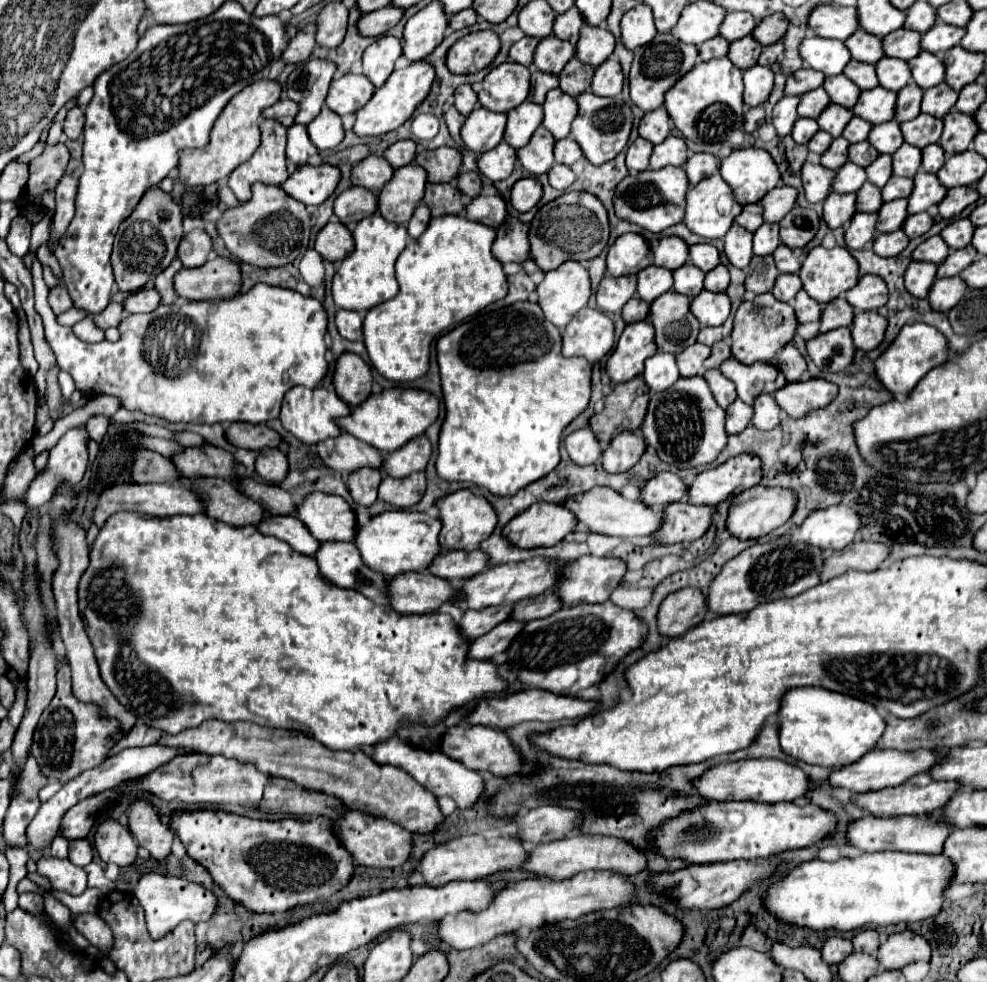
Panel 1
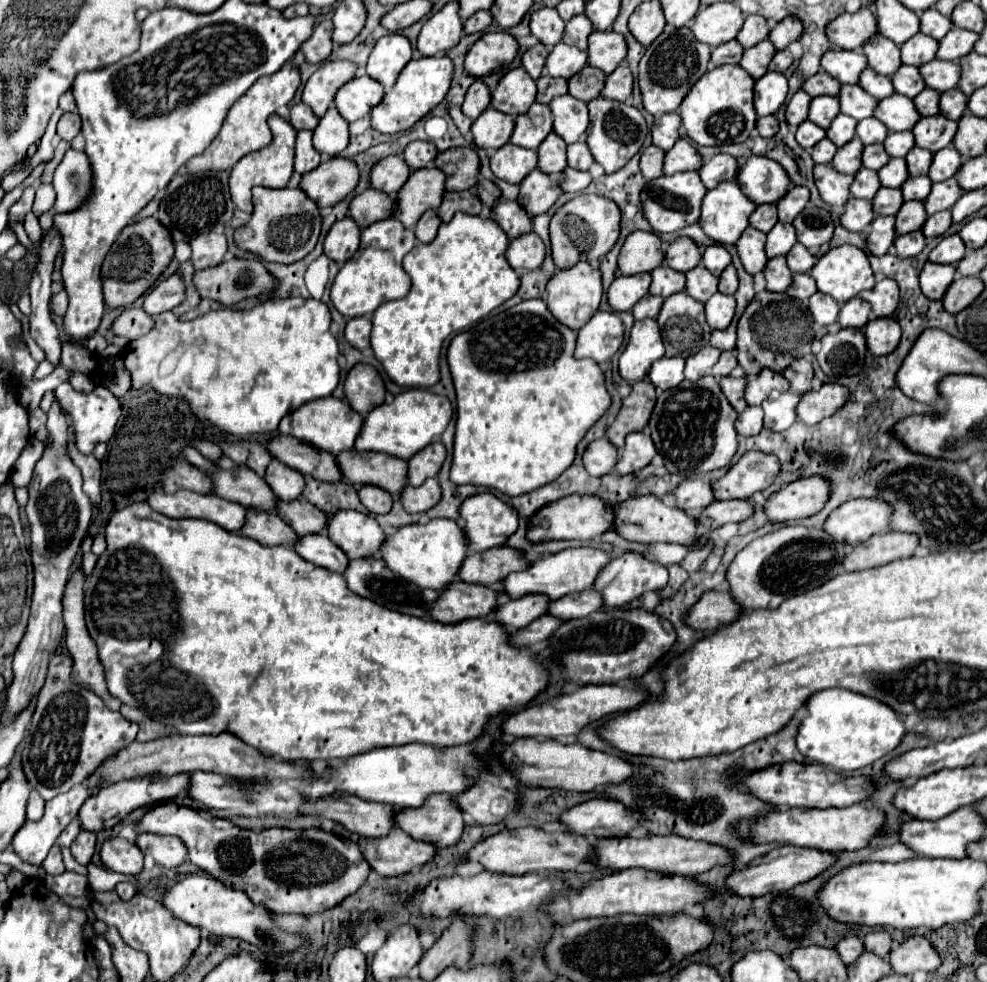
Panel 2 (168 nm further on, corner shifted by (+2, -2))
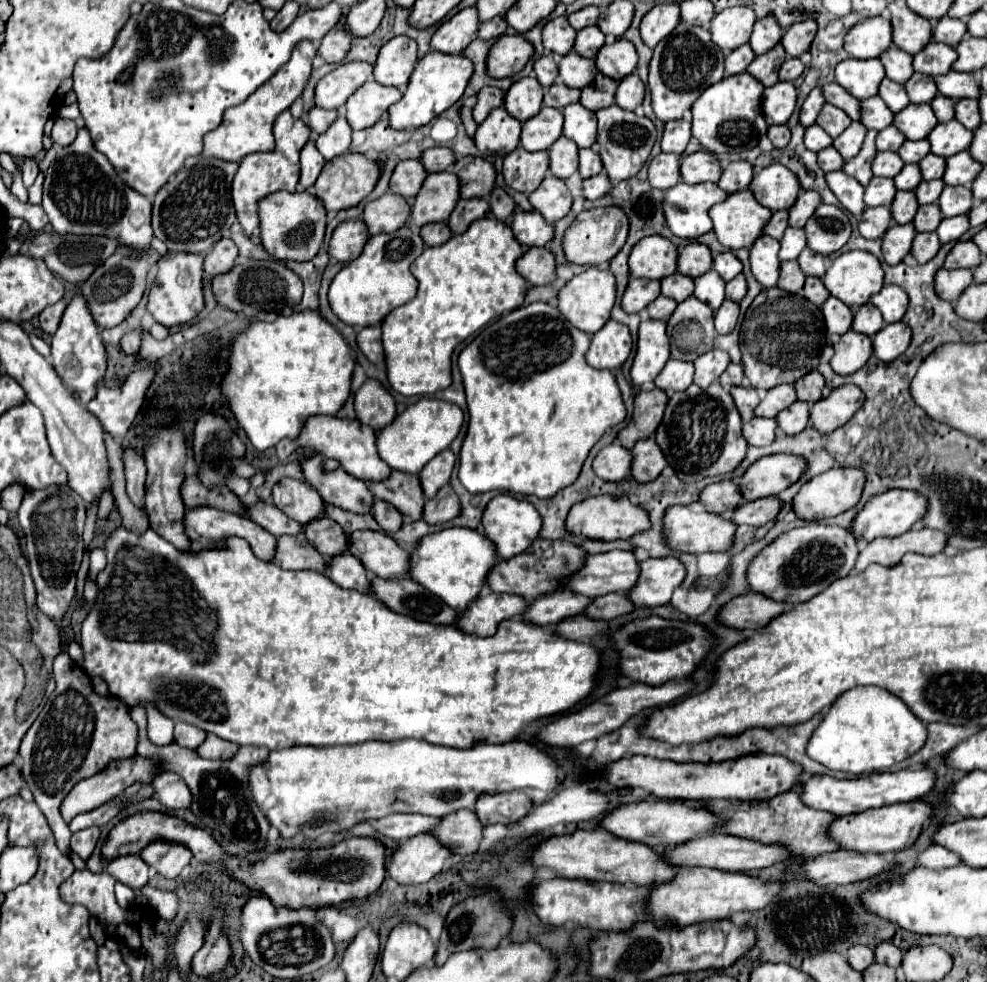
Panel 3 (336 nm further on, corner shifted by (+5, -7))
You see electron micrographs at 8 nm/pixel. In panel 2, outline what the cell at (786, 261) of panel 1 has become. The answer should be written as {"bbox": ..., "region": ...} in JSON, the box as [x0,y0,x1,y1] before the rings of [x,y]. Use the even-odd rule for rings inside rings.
{"bbox":[786,242,816,272],"region":[[[800,242],[794,244],[794,248],[786,254],[788,266],[792,268],[792,272],[810,272],[812,264],[816,264],[816,256],[810,254],[808,248],[804,248]]]}

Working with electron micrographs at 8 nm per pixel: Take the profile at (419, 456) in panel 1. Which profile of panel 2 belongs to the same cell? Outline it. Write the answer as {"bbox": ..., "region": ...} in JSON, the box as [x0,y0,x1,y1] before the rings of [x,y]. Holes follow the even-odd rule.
{"bbox":[408,442,446,486],"region":[[[432,442],[428,448],[420,450],[412,460],[408,460],[408,484],[418,486],[426,478],[436,476],[446,460],[446,448],[442,442]]]}

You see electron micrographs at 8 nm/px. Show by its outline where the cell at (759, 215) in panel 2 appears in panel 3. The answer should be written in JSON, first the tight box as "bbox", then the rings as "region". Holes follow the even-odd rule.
{"bbox":[763,211,787,239],"region":[[[773,211],[771,219],[763,227],[763,235],[769,235],[773,239],[781,239],[781,233],[787,227],[787,211]]]}

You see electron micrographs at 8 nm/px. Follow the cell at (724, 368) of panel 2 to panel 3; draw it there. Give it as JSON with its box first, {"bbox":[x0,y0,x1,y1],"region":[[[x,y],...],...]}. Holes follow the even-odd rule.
{"bbox":[719,363,743,389],"region":[[[731,363],[731,365],[725,369],[725,373],[719,377],[719,383],[721,383],[725,389],[729,389],[729,387],[741,383],[741,381],[743,381],[743,367],[741,367],[741,365],[735,365],[735,363]]]}

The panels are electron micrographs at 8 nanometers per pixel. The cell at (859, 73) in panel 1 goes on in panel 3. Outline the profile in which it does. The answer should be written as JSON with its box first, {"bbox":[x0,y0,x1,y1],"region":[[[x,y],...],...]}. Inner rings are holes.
{"bbox":[879,77,909,113],"region":[[[887,77],[879,85],[879,97],[885,101],[885,105],[889,109],[893,109],[893,113],[897,113],[901,107],[905,107],[909,103],[907,93],[905,93],[905,87],[899,85],[899,83],[889,81]]]}

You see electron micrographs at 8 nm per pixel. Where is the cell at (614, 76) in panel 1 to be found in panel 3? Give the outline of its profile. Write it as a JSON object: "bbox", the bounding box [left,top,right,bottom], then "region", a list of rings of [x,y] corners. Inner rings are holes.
{"bbox":[615,73,645,111],"region":[[[631,73],[619,81],[617,93],[615,93],[615,105],[627,111],[635,111],[635,107],[641,105],[645,93],[645,85],[637,77],[637,73]]]}

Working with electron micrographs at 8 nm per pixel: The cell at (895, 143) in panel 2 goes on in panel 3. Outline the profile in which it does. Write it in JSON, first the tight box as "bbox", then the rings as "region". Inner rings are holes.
{"bbox":[897,139,929,163],"region":[[[921,139],[921,141],[905,141],[897,155],[905,161],[905,163],[917,163],[921,161],[921,157],[925,157],[929,153],[929,141]]]}

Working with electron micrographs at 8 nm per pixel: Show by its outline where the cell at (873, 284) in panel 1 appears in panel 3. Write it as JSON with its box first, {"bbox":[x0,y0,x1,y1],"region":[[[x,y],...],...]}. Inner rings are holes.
{"bbox":[871,285,907,325],"region":[[[885,285],[879,293],[871,297],[871,303],[881,311],[885,325],[901,321],[907,311],[907,293],[897,285]]]}

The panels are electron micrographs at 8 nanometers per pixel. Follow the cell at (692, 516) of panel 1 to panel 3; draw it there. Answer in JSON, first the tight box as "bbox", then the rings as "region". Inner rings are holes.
{"bbox":[731,497,781,527],"region":[[[765,497],[765,499],[751,501],[751,503],[743,503],[735,509],[731,523],[761,527],[769,521],[775,521],[779,509],[781,509],[781,501],[777,501],[775,497]]]}

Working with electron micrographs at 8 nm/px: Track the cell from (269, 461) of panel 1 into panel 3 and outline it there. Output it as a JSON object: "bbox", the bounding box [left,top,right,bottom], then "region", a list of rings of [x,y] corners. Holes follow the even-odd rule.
{"bbox":[273,477,323,523],"region":[[[289,477],[281,479],[273,487],[273,501],[287,517],[299,523],[309,523],[319,517],[323,505],[323,499],[315,489],[311,489],[305,481]]]}

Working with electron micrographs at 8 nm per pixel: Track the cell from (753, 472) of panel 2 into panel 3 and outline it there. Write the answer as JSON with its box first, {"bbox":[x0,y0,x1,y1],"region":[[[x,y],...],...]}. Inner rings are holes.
{"bbox":[739,453,805,501],"region":[[[779,453],[757,459],[755,463],[751,463],[739,483],[743,501],[755,501],[777,495],[779,491],[795,483],[805,471],[805,467],[805,459],[797,455]]]}

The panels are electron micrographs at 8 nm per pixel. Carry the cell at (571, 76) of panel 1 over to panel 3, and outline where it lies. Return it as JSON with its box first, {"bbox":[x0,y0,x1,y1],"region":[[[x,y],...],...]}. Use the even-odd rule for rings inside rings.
{"bbox":[579,73,617,111],"region":[[[597,73],[595,81],[591,85],[587,85],[587,87],[581,89],[579,103],[583,107],[587,107],[589,111],[597,111],[597,109],[609,107],[609,105],[613,105],[615,89],[617,89],[617,81],[615,79]]]}

